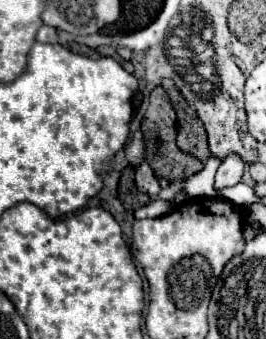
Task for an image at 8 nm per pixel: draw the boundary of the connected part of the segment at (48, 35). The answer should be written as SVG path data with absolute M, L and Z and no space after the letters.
M41 26L41 28L39 28L39 32L37 32L37 42L49 42L49 44L59 42L57 30L55 30L55 28L51 28L51 26Z

